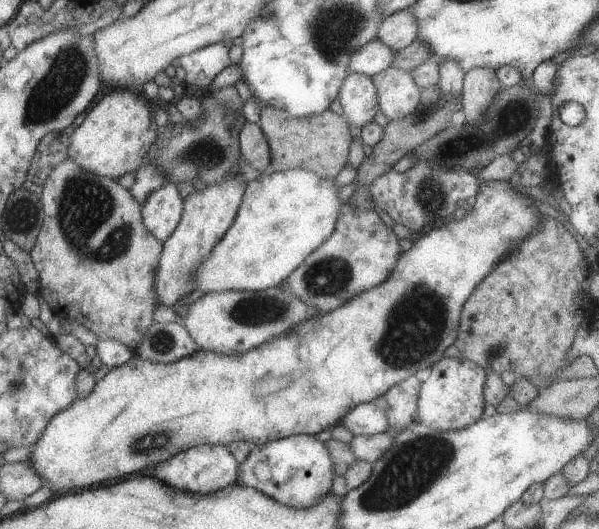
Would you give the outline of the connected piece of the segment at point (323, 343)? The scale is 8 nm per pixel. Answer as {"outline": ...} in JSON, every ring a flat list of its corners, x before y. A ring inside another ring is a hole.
{"outline":[[482,181,478,189,477,199,471,214,466,214,463,220,456,220,451,215,436,220,432,231,423,236,413,238,413,247,401,253,398,257,395,270,390,276,374,288,355,296,341,307,328,313,322,313,309,321,294,327,286,338,278,338,265,343,266,346,253,348,244,354,223,355,215,352,198,349,194,355,181,358,173,363,155,363,135,354,126,364,109,369,109,372,98,382,95,389,83,399,76,399,74,404,66,410,55,414,48,423,42,438,38,439,28,462,35,471,49,484,54,491,54,496,70,493,76,488,90,488,104,484,108,480,120,480,128,474,145,473,157,466,159,462,172,458,175,454,188,450,198,445,229,445,236,441,246,441,253,446,264,446,272,441,283,439,292,435,317,435,325,428,336,427,341,420,350,414,356,406,380,398,385,395,394,384,398,384,420,371,430,368,437,363,447,348,450,348,458,338,461,323,461,310,467,298,473,293,479,282,498,264,526,235,532,234,538,227,543,216,535,208,536,197,531,192,513,188,506,181]]}

